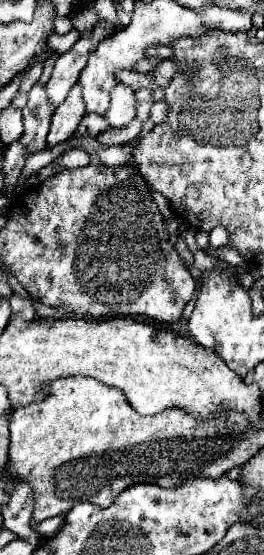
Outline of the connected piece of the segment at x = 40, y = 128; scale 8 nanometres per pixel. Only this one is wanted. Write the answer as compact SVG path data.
M36 82L28 92L28 104L22 110L24 116L24 142L30 144L30 152L44 150L46 134L50 128L50 118L54 114L54 106L46 98L46 90L42 82Z

